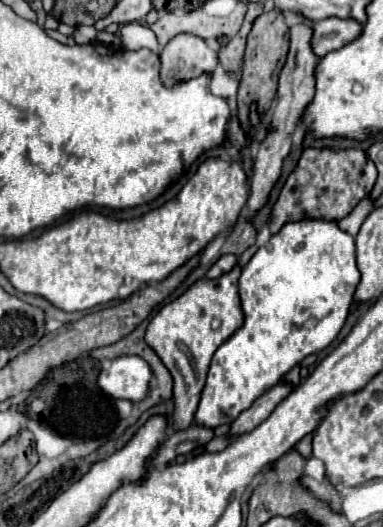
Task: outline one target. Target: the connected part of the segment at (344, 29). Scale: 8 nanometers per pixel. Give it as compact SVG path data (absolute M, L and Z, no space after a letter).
M325 18L325 20L317 20L313 22L313 38L311 38L311 46L315 50L315 54L321 58L323 54L345 46L347 42L351 42L351 38L357 38L361 30L361 24L353 18Z

